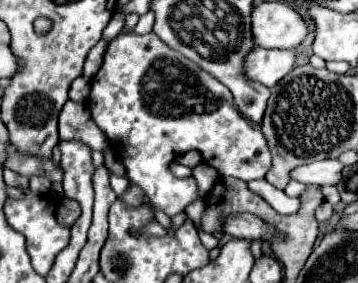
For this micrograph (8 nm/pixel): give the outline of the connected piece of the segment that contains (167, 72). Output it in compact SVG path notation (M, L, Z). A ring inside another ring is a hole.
M148 32L144 36L116 36L106 54L108 56L104 56L102 68L92 78L88 106L94 122L108 136L110 146L122 158L128 182L142 188L156 210L162 210L166 216L176 216L188 204L200 198L196 194L194 180L180 180L168 170L168 162L191 150L198 150L202 154L202 160L208 166L214 166L220 176L232 176L244 182L260 180L266 176L272 166L272 158L266 138L260 132L260 124L248 122L244 116L240 116L230 90L212 74L206 74L206 70L202 70L182 54L170 50L170 46L166 46L154 32Z

